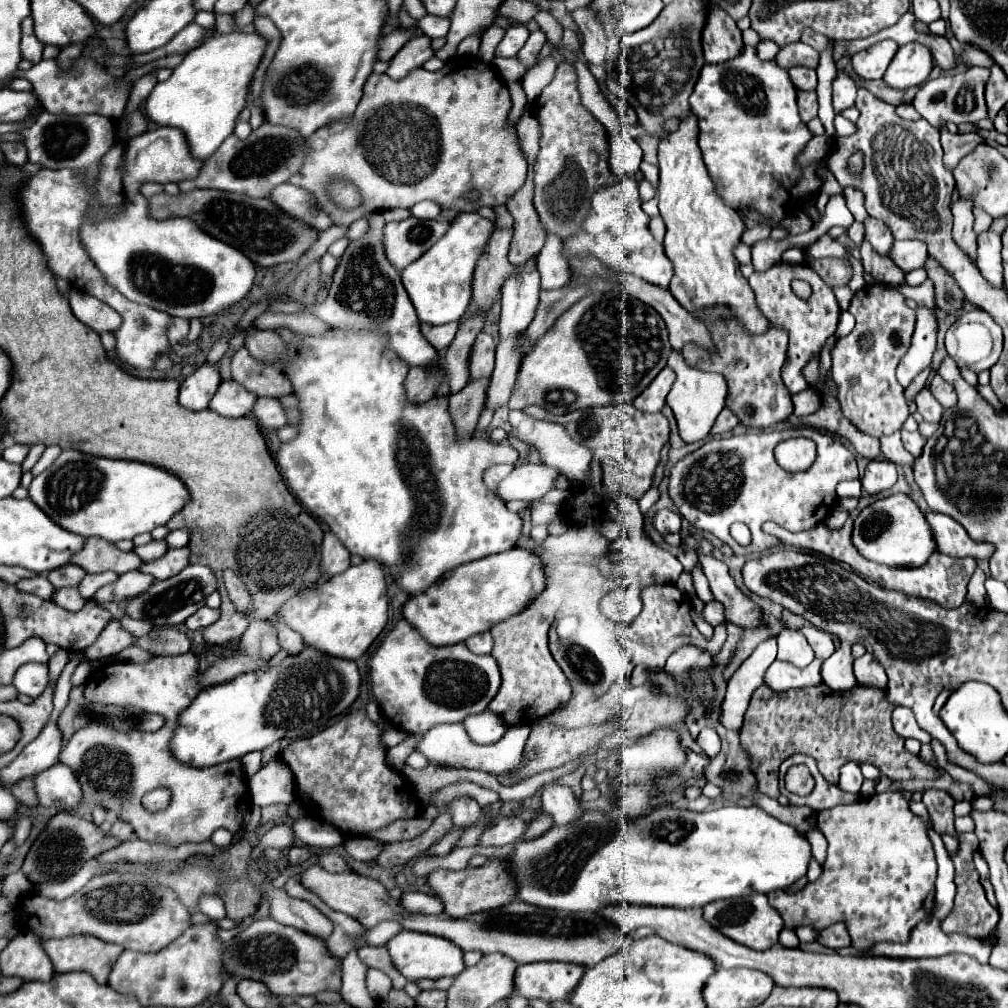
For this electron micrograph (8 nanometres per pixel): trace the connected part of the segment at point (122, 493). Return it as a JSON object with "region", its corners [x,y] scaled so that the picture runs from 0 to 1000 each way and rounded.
{"region":[[[64,445],[51,463],[31,477],[29,495],[59,523],[80,533],[100,533],[116,539],[164,521],[188,497],[188,487],[174,471],[158,463]]]}

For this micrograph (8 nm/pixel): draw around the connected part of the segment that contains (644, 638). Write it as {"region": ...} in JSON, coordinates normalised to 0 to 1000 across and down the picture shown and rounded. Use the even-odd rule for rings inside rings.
{"region":[[[646,580],[646,582],[640,582],[640,586],[636,588],[636,594],[638,594],[636,610],[628,616],[628,620],[616,622],[616,638],[624,640],[630,658],[640,658],[644,662],[644,666],[652,666],[652,664],[656,664],[660,660],[662,652],[670,644],[678,642],[678,640],[699,642],[705,650],[713,648],[715,640],[721,634],[719,618],[709,624],[709,630],[705,634],[697,632],[691,626],[691,622],[688,620],[688,616],[686,616],[686,610],[684,610],[686,608],[686,596],[684,596],[684,592],[680,588],[676,588],[670,580]]]}

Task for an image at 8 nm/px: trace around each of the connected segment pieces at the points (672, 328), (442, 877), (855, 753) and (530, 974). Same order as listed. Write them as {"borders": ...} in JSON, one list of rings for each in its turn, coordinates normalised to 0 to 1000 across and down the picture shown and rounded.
{"borders":[[[[654,287],[652,295],[654,297],[646,305],[650,305],[656,311],[658,318],[662,320],[664,340],[666,340],[668,346],[676,346],[682,338],[688,338],[688,340],[695,342],[697,346],[707,348],[707,340],[703,336],[703,328],[701,328],[701,324],[695,318],[688,316],[688,313],[684,313],[672,301],[672,297],[668,297],[668,293],[664,289]]],[[[489,852],[479,860],[465,860],[459,864],[434,862],[426,866],[426,878],[430,880],[432,888],[439,892],[441,904],[445,904],[445,908],[451,912],[467,908],[471,904],[487,904],[501,896],[513,894],[513,880],[509,880],[509,872],[505,872],[505,866],[501,860],[497,860],[497,852]]],[[[759,678],[755,682],[751,682],[751,686],[747,686],[743,703],[739,707],[739,715],[735,721],[735,741],[741,745],[743,753],[745,753],[745,765],[751,771],[751,779],[753,785],[771,793],[771,767],[773,767],[773,759],[789,747],[797,747],[797,749],[805,749],[811,755],[811,761],[814,765],[814,769],[822,775],[822,777],[830,777],[832,775],[832,763],[840,757],[840,755],[850,755],[850,757],[864,757],[868,759],[876,769],[888,773],[888,775],[898,775],[898,773],[930,773],[932,765],[920,757],[914,755],[914,751],[904,749],[900,745],[894,743],[894,747],[884,747],[882,753],[878,749],[874,749],[874,739],[882,739],[880,735],[876,737],[872,731],[872,721],[880,721],[884,719],[884,707],[886,707],[886,699],[882,697],[882,693],[878,693],[878,684],[870,684],[870,682],[860,682],[860,680],[848,680],[842,686],[826,686],[820,680],[811,680],[811,682],[801,682],[801,684],[783,684],[777,688],[765,686]]],[[[525,955],[511,963],[511,985],[521,991],[539,991],[543,995],[563,993],[576,973],[580,961],[568,955]]]]}

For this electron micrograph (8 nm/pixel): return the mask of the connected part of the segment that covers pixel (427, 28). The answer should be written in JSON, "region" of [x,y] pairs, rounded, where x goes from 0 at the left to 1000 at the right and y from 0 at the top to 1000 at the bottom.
{"region":[[[422,15],[420,19],[414,21],[414,27],[428,39],[432,37],[441,37],[445,31],[447,21],[443,17],[432,17],[432,15]]]}

